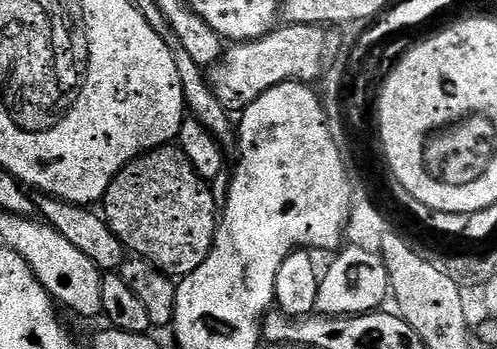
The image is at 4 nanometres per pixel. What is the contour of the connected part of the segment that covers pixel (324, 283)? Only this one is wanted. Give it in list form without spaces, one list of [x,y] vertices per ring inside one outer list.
[[[345,246],[320,279],[315,301],[315,312],[324,317],[360,316],[375,312],[391,294],[389,271],[379,253],[370,253],[360,247]]]

